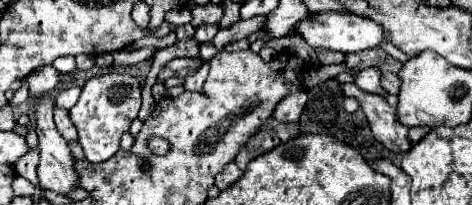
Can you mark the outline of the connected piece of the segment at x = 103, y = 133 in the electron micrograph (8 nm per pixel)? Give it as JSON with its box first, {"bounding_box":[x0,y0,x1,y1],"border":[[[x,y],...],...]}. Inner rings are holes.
{"bounding_box":[70,72,142,162],"border":[[[108,72],[86,80],[78,104],[74,104],[70,110],[70,120],[78,130],[78,142],[84,148],[88,162],[104,162],[118,152],[122,134],[128,132],[132,120],[138,116],[142,102],[140,94],[140,80],[128,72]]]}

